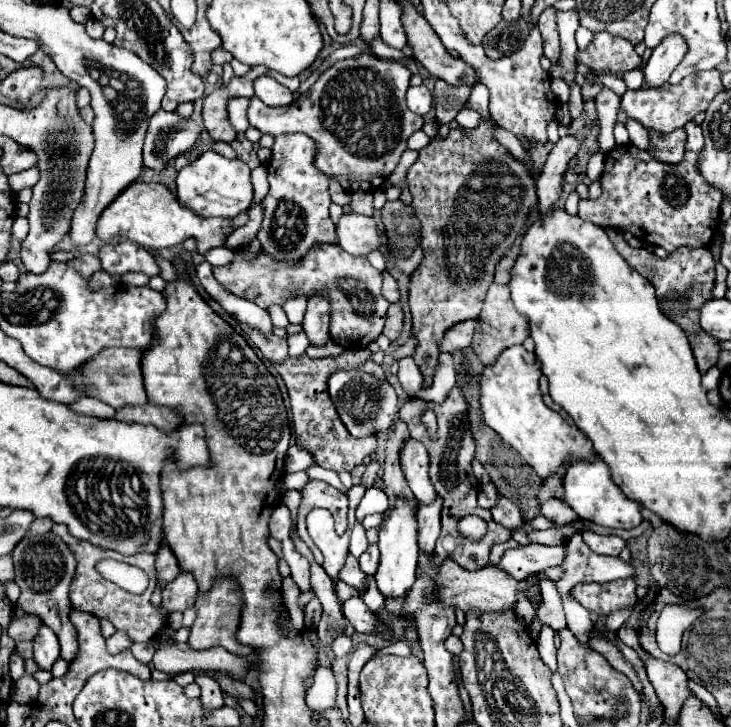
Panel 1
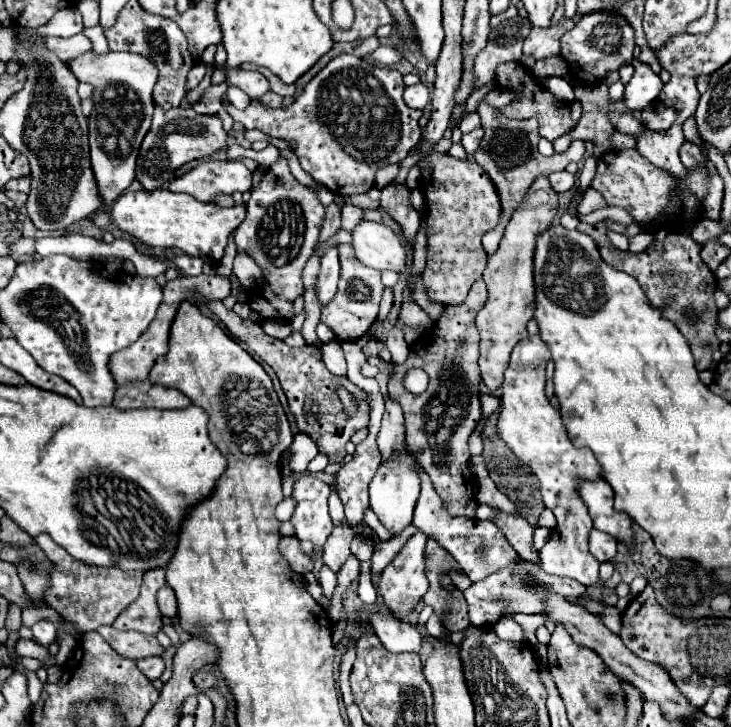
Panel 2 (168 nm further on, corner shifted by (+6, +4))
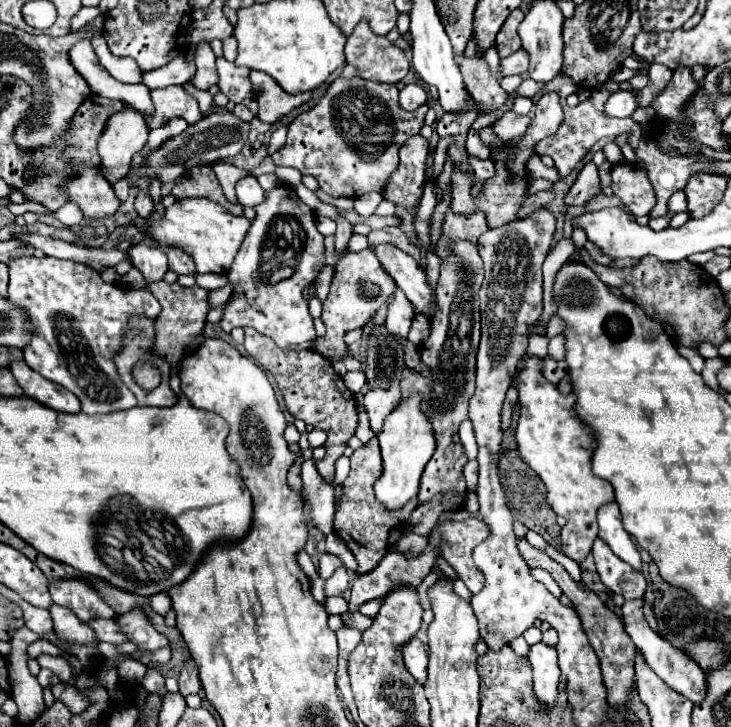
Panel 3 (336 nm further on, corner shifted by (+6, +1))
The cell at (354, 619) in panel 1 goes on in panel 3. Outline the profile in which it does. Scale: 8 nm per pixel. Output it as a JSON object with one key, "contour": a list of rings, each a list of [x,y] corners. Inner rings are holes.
{"contour":[[[411,637],[407,643],[401,645],[401,655],[403,655],[403,661],[405,661],[409,673],[415,679],[419,679],[419,683],[425,683],[425,679],[427,679],[427,651],[425,651],[425,645],[417,637]]]}

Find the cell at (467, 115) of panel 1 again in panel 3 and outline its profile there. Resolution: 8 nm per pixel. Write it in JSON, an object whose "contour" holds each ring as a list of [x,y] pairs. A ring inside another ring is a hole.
{"contour":[[[469,131],[469,135],[467,135],[467,151],[471,153],[471,155],[475,155],[475,157],[481,157],[481,159],[487,159],[491,153],[489,153],[489,147],[481,141],[481,137],[479,137],[479,133],[477,131]]]}

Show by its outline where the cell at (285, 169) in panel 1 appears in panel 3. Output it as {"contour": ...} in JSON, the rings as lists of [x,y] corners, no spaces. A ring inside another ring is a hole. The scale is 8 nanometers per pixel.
{"contour":[[[279,185],[271,191],[265,191],[265,203],[255,207],[255,219],[251,221],[251,227],[241,243],[239,253],[235,255],[233,267],[229,269],[227,277],[235,285],[233,297],[229,305],[225,307],[221,327],[223,331],[231,331],[233,327],[253,327],[259,333],[263,333],[273,339],[276,345],[286,350],[289,346],[301,345],[311,339],[315,339],[315,327],[313,317],[309,315],[307,301],[303,299],[303,287],[311,285],[315,281],[315,267],[325,251],[323,247],[323,235],[317,231],[315,225],[315,213],[311,207],[307,207],[297,193],[289,185]]]}

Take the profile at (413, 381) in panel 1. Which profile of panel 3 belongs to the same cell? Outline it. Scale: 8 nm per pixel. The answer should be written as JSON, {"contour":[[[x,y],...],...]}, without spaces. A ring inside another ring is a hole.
{"contour":[[[397,289],[395,291],[395,301],[389,305],[385,327],[393,337],[405,341],[407,333],[409,333],[409,327],[411,327],[411,321],[413,321],[411,303],[405,299],[405,293],[401,289]]]}

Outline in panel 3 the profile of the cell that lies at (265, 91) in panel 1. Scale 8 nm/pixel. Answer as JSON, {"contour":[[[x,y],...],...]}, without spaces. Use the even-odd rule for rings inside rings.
{"contour":[[[217,59],[217,73],[219,73],[219,89],[229,97],[233,103],[241,103],[245,97],[253,93],[253,87],[249,83],[249,69],[237,67],[235,63],[229,63],[227,59]]]}

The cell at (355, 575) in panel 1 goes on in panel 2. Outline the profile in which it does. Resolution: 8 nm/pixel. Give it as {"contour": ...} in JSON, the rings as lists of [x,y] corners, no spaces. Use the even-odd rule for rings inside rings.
{"contour":[[[335,526],[323,546],[323,564],[329,566],[333,572],[337,572],[337,568],[341,568],[341,564],[351,556],[349,544],[353,538],[355,538],[353,528]]]}

